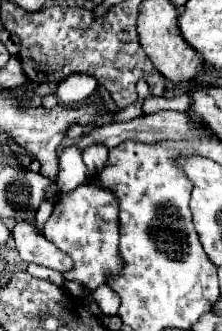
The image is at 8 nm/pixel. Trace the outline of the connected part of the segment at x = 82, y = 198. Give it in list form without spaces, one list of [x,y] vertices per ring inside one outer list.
[[[94,179],[68,193],[60,193],[60,201],[54,205],[54,211],[44,225],[44,237],[72,257],[74,267],[64,273],[65,279],[80,281],[90,291],[106,285],[124,269],[124,259],[120,255],[120,201],[110,189]]]

